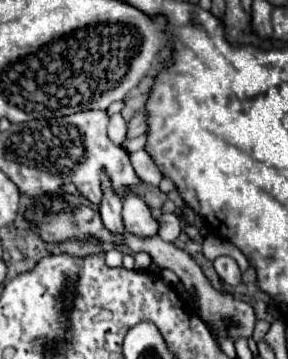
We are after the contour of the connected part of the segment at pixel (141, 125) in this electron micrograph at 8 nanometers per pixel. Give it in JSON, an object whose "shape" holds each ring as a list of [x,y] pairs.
{"shape":[[[139,114],[139,116],[133,116],[129,120],[129,138],[135,138],[135,136],[141,136],[147,132],[147,114]]]}

